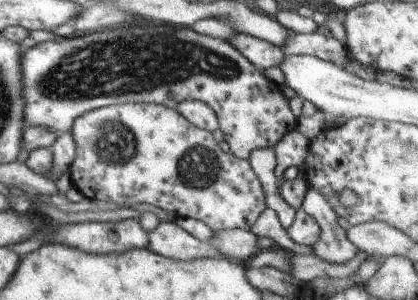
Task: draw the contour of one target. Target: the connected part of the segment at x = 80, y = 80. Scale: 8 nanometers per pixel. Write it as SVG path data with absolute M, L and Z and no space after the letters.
M134 23L126 24L120 28L107 28L106 30L97 30L96 32L86 32L77 34L75 32L62 34L55 41L44 41L44 43L35 44L29 49L21 51L18 57L18 68L20 71L20 96L23 102L23 125L25 128L43 128L54 134L58 138L62 133L68 132L76 117L87 113L88 111L113 104L157 104L166 108L175 110L176 105L185 100L195 100L204 103L212 109L217 120L217 129L224 136L224 142L229 148L229 153L234 158L248 160L250 153L256 149L271 147L276 144L286 133L294 131L296 120L289 111L288 100L283 96L281 88L273 82L266 80L234 47L231 47L226 41L215 39L210 36L195 33L191 28L172 26L171 24L161 23Z

